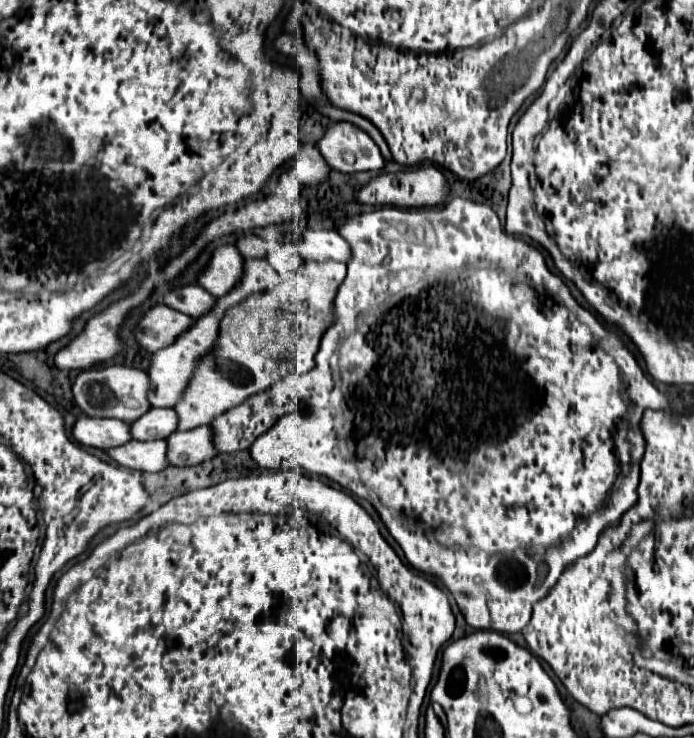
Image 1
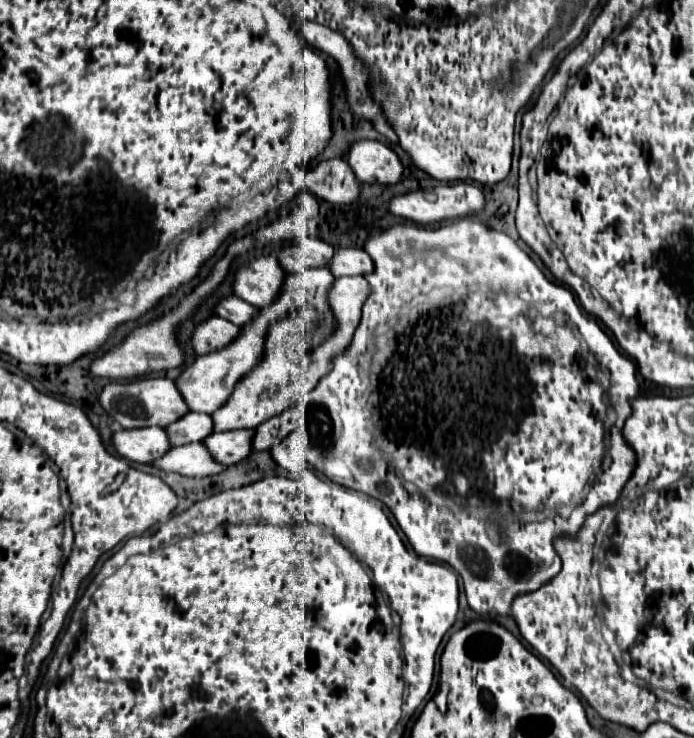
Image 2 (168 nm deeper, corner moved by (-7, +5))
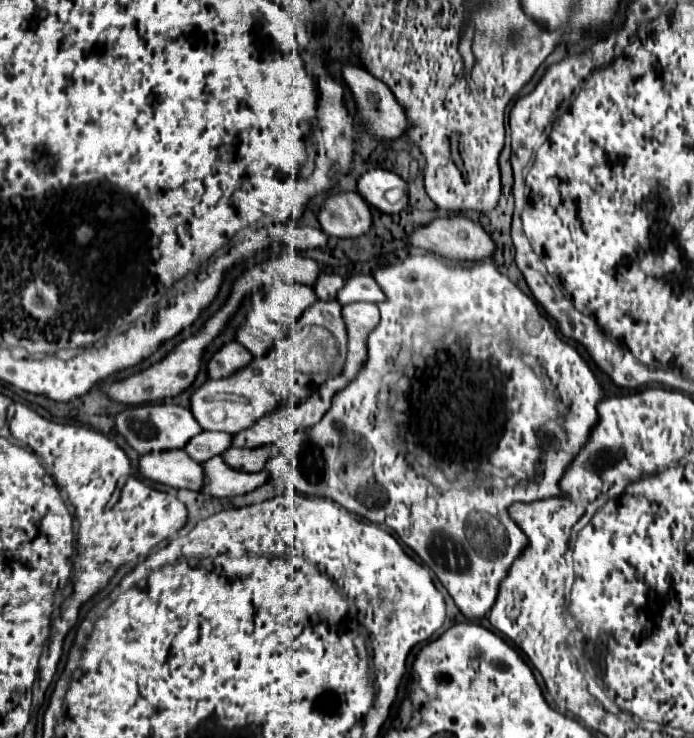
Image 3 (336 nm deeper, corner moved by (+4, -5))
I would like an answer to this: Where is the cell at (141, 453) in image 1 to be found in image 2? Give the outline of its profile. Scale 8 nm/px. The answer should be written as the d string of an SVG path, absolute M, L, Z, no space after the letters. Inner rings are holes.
M190 442L190 446L172 446L164 456L152 462L152 466L164 472L178 472L182 476L208 476L222 472L224 466L214 462L208 450L200 442Z

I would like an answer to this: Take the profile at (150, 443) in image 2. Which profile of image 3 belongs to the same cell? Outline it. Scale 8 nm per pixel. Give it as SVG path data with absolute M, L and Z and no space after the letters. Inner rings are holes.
M185 450L151 452L141 456L141 474L153 482L167 484L173 488L187 488L201 492L207 484L205 470Z

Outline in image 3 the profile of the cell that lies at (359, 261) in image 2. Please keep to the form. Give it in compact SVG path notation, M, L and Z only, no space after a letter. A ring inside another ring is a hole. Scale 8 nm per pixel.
M351 276L345 280L345 288L337 296L339 304L351 304L351 302L373 302L379 304L385 300L385 294L375 284L373 276Z

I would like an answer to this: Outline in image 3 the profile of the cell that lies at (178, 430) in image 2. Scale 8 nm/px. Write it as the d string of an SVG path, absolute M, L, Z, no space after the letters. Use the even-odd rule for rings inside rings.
M201 432L199 436L195 436L187 446L185 452L197 460L197 462L205 462L213 456L221 456L225 450L229 450L233 444L233 436L225 434L225 432Z

